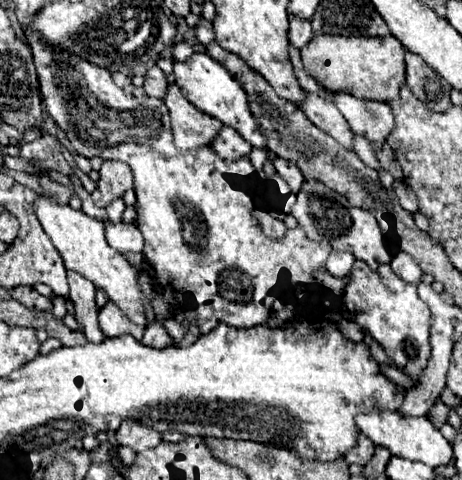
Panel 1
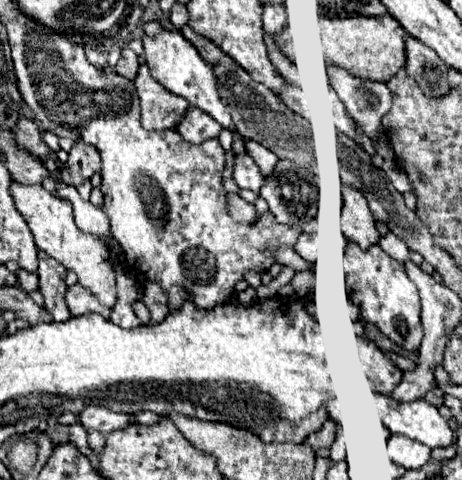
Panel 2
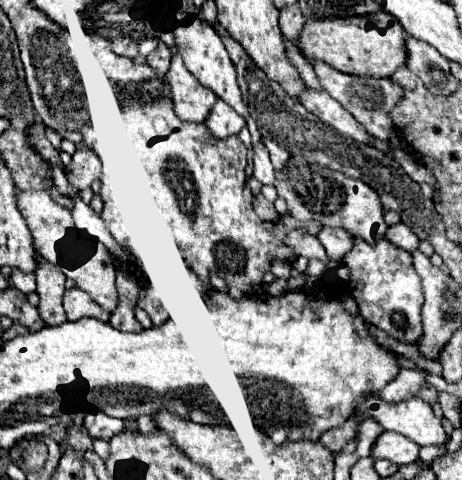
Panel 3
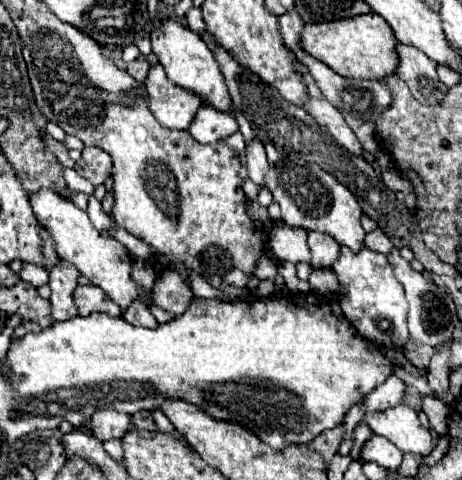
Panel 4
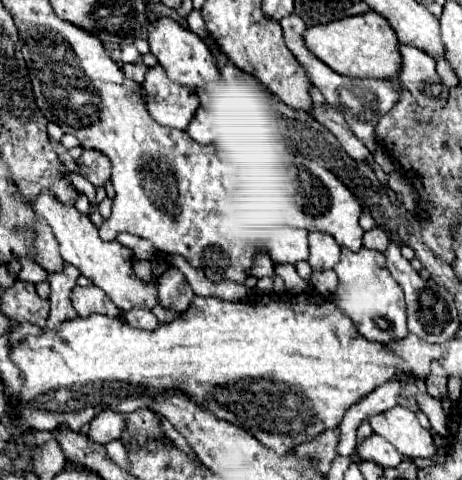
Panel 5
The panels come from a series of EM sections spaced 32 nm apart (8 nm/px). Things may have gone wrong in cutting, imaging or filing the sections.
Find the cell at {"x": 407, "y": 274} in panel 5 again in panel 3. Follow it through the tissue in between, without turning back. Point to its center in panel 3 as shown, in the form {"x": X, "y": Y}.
{"x": 445, "y": 305}

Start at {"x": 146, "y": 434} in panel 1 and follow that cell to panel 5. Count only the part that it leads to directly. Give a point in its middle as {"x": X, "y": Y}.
{"x": 109, "y": 425}

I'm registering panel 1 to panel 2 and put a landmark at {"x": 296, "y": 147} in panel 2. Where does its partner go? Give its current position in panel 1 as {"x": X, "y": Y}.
{"x": 322, "y": 165}

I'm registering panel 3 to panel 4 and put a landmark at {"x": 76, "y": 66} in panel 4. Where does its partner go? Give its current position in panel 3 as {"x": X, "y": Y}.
{"x": 71, "y": 68}

